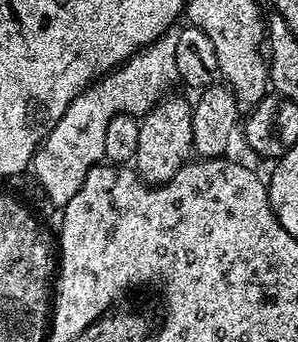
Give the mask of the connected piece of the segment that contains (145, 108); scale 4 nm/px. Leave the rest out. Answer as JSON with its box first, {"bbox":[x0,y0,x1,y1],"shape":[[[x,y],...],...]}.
{"bbox":[30,29,180,208],"shape":[[[179,29],[167,30],[158,40],[143,47],[139,54],[120,64],[124,66],[117,65],[95,84],[88,86],[70,104],[70,108],[66,108],[66,112],[62,112],[58,124],[54,124],[54,128],[44,137],[40,147],[36,149],[36,155],[32,157],[30,170],[31,173],[36,173],[36,178],[40,181],[45,196],[56,205],[56,208],[63,208],[70,200],[70,196],[74,196],[74,192],[78,192],[78,188],[82,188],[82,180],[86,180],[86,172],[90,172],[90,168],[101,165],[105,161],[103,148],[105,147],[106,128],[110,124],[110,120],[114,120],[114,116],[119,114],[133,116],[149,114],[171,91],[168,89],[180,82],[175,63],[175,45],[179,34]]]}

